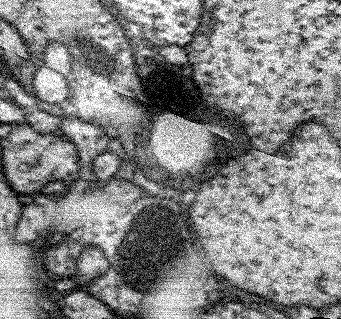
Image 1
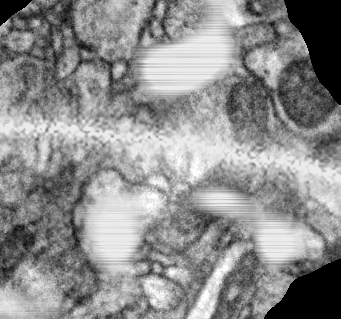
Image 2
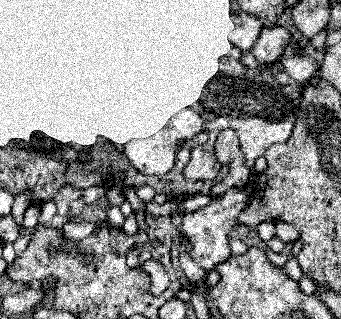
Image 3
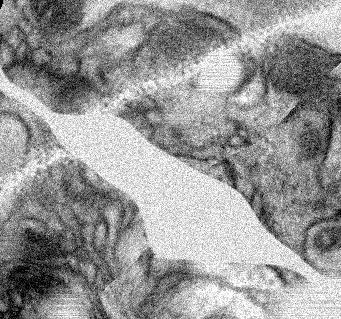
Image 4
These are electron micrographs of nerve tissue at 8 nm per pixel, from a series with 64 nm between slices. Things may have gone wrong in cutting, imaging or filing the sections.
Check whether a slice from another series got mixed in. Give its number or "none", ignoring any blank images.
1

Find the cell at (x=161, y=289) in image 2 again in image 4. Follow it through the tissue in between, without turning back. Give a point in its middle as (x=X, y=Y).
(x=121, y=40)

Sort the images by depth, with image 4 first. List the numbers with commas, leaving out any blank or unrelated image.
4, 3, 2

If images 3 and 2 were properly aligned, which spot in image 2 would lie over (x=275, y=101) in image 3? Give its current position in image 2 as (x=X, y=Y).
(x=237, y=183)

